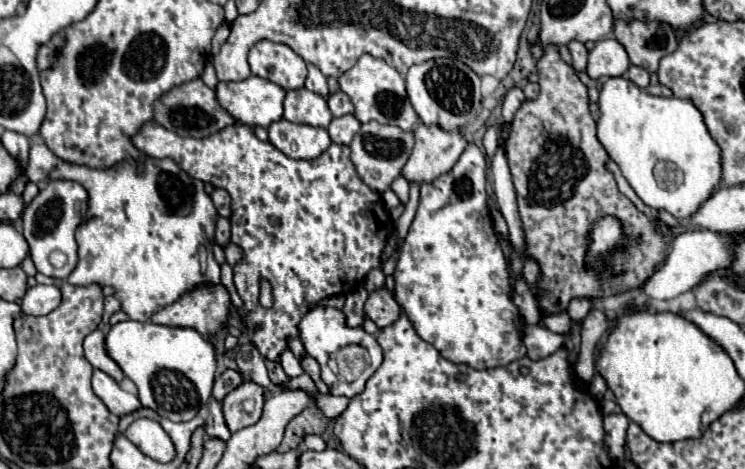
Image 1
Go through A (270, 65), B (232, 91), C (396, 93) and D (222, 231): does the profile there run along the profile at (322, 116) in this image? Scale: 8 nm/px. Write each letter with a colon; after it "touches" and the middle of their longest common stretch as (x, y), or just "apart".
A: touches (296, 88)
B: touches (283, 105)
C: apart
D: apart

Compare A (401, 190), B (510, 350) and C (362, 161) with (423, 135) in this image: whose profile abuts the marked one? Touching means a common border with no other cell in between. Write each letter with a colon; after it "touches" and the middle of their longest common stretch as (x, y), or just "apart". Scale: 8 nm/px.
A: touches (405, 178)
B: touches (449, 169)
C: touches (411, 152)

